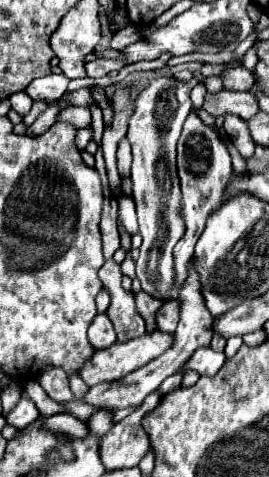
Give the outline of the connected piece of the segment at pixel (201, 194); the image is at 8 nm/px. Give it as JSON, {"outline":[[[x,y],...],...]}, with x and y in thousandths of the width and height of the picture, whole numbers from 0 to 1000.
{"outline":[[[710,237],[688,249],[680,279],[658,300],[658,354],[665,354],[673,400],[680,400],[680,459],[695,472],[695,488],[643,522],[658,585],[651,585],[651,610],[636,610],[636,627],[651,627],[651,618],[665,614],[665,593],[680,593],[680,585],[695,581],[695,551],[717,539],[732,501],[755,488],[777,447],[829,430],[829,405],[836,405],[836,392],[866,363],[859,325],[851,325],[836,300],[822,296],[814,279],[792,266],[777,266],[770,258],[755,258],[755,249],[732,245],[725,237]]]}

